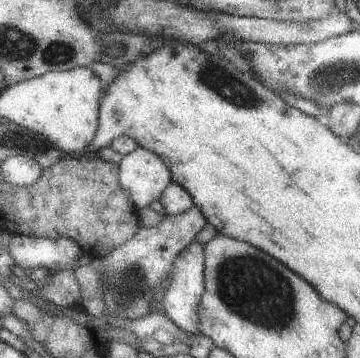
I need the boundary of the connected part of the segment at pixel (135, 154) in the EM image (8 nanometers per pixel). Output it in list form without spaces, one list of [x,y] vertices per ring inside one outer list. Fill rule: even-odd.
[[[141,146],[122,156],[117,163],[117,171],[120,191],[135,210],[157,200],[172,182],[164,161]]]

